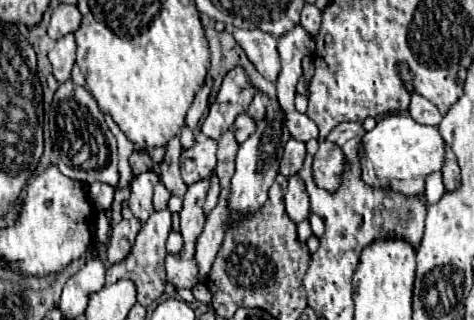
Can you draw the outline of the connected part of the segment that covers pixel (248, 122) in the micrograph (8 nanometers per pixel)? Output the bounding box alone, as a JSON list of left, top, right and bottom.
[232,114,256,142]

